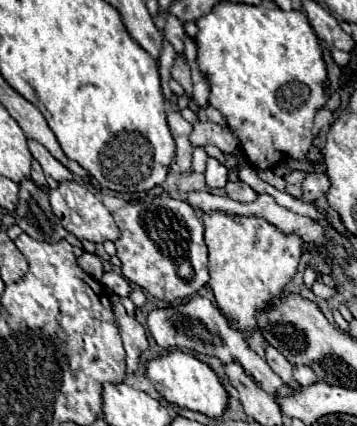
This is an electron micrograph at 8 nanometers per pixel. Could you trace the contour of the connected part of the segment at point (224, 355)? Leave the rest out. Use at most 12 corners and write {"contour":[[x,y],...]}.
{"contour":[[208,298],[158,308],[162,348],[238,362],[268,394],[292,390]]}

